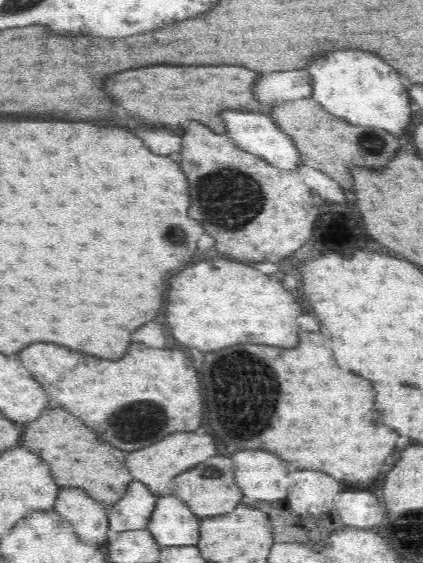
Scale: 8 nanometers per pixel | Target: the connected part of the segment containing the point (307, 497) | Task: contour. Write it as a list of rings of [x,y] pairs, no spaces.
[[[294,471],[292,477],[296,483],[289,490],[286,501],[300,515],[308,515],[310,507],[320,507],[342,491],[342,485],[338,481],[320,471]]]

